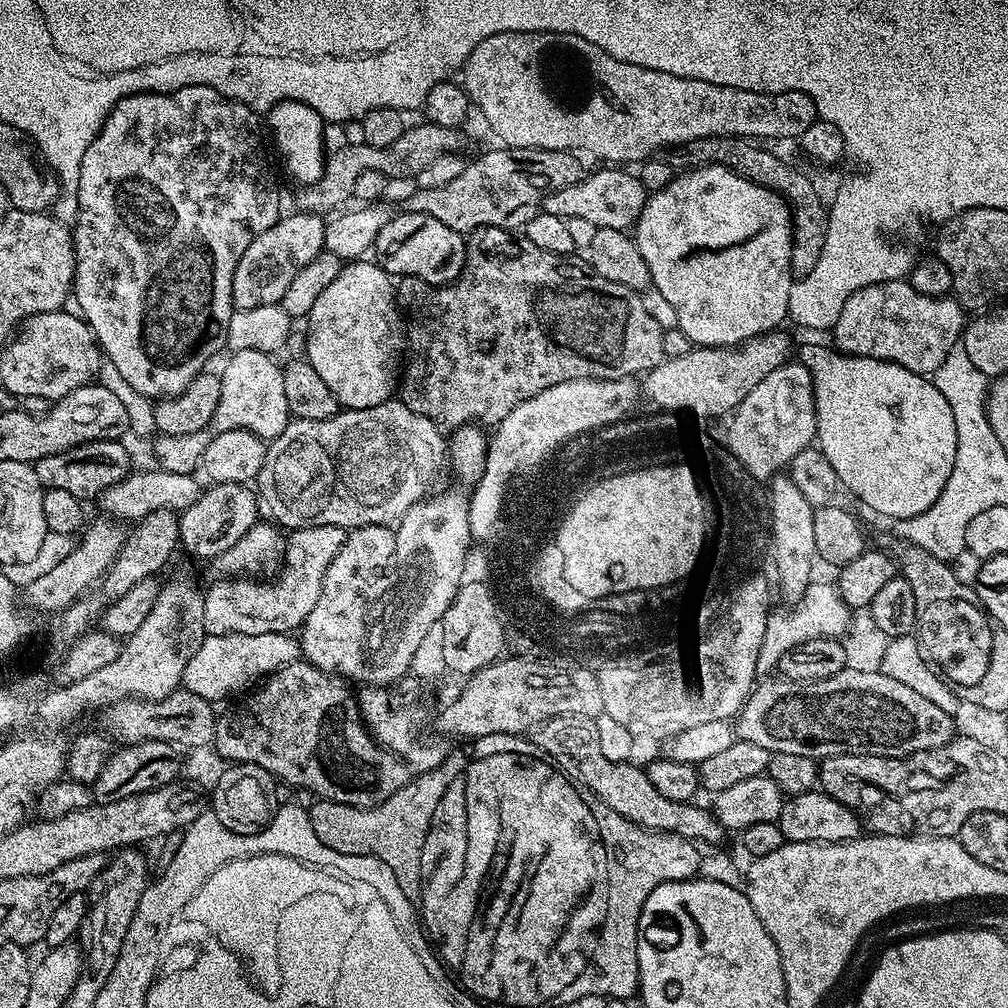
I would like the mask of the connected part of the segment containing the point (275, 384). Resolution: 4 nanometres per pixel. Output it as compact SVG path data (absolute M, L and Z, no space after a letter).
M242 350L229 355L228 365L219 373L220 397L218 410L210 425L213 433L229 432L245 428L265 442L276 439L282 430L286 430L290 413L286 402L286 385L283 381L284 369L267 352Z

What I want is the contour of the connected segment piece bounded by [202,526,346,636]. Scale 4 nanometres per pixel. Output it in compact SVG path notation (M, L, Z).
M314 526L313 528L297 528L291 533L291 535L287 537L284 550L284 562L275 578L269 579L267 582L260 578L220 578L217 579L217 584L212 584L209 588L206 588L206 591L204 592L204 605L202 606L202 628L207 635L230 636L234 632L237 632L238 634L246 634L247 636L250 634L278 634L279 632L292 634L303 625L304 620L310 614L310 610L314 610L315 604L318 603L318 596L322 594L324 575L330 566L330 562L334 562L338 550L342 550L346 532L345 529L339 528L338 526Z

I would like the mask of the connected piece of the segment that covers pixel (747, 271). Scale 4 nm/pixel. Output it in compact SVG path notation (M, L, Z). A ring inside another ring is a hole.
M701 164L700 167L689 168L673 175L672 180L657 192L645 199L644 209L640 211L634 225L634 239L642 258L646 258L646 266L652 275L651 287L657 288L665 298L670 298L670 306L678 314L678 328L693 345L701 348L726 348L739 346L753 336L761 336L764 332L779 329L783 320L789 319L788 303L790 290L794 283L792 272L793 220L788 201L777 191L755 184L748 176L740 176L718 164Z

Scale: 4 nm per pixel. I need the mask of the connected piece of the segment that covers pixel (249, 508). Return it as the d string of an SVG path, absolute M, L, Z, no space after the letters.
M226 482L225 484L213 483L208 487L205 487L199 498L189 508L183 509L178 516L180 522L179 543L186 551L201 556L205 562L230 550L230 546L234 546L234 542L238 542L238 538L242 538L258 523L259 516L256 515L259 514L260 508L262 512L261 501L258 499L257 493L255 496L251 492L248 484Z

